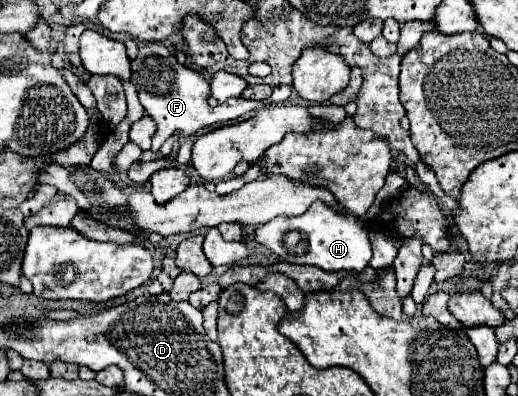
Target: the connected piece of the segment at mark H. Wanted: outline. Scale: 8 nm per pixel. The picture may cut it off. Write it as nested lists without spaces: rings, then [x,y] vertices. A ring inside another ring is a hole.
[[[322,201],[312,203],[312,207],[306,213],[302,213],[294,219],[278,217],[278,219],[272,219],[270,223],[264,223],[262,227],[256,227],[254,241],[264,245],[266,249],[270,249],[272,253],[276,253],[282,261],[296,263],[296,265],[314,265],[314,267],[320,267],[330,273],[332,271],[362,273],[368,267],[368,261],[372,257],[372,247],[368,241],[366,225],[350,213],[340,213],[332,207],[326,207],[326,203],[322,203]],[[290,231],[300,233],[300,245],[298,245],[296,253],[290,253],[284,247],[284,237]]]

